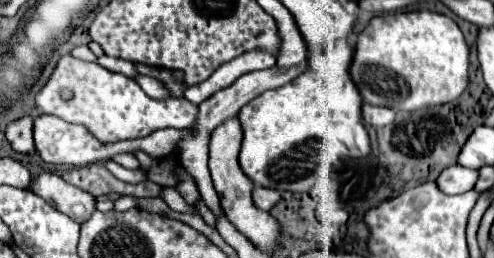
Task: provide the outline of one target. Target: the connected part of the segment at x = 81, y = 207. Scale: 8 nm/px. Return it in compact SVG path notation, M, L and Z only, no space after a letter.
M42 173L40 177L32 179L30 191L40 195L44 201L48 201L58 211L66 213L70 219L74 219L80 225L88 221L90 215L96 211L94 195L66 183L62 177L54 173Z

